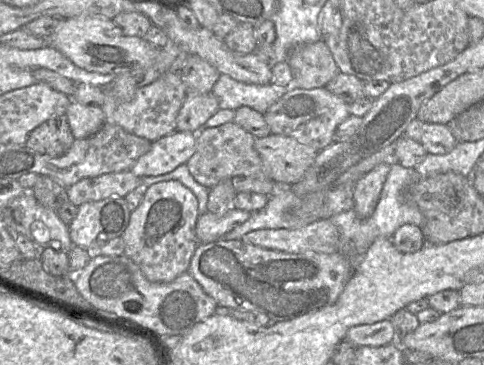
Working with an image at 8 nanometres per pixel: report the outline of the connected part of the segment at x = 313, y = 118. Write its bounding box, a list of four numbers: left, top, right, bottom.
[264,87,349,152]

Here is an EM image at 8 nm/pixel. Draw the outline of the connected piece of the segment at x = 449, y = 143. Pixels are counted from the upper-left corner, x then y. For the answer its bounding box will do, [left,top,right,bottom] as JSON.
[405,118,458,155]

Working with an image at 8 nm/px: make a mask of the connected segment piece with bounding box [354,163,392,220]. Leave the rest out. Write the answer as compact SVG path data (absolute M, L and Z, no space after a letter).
M390 163L380 164L356 182L354 211L360 219L367 219L374 213L391 166Z

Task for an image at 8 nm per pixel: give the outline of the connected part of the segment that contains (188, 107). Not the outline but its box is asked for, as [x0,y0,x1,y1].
[176,92,218,133]

